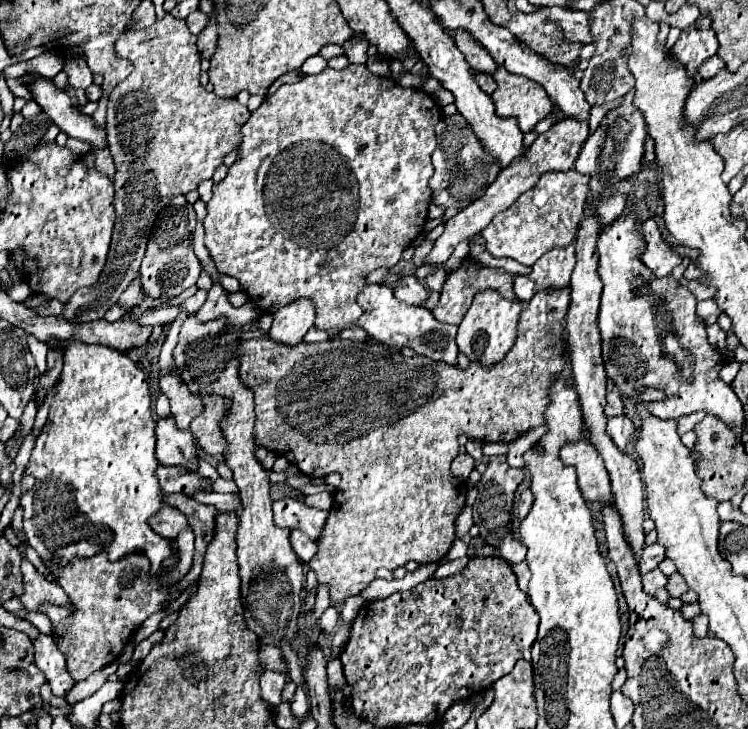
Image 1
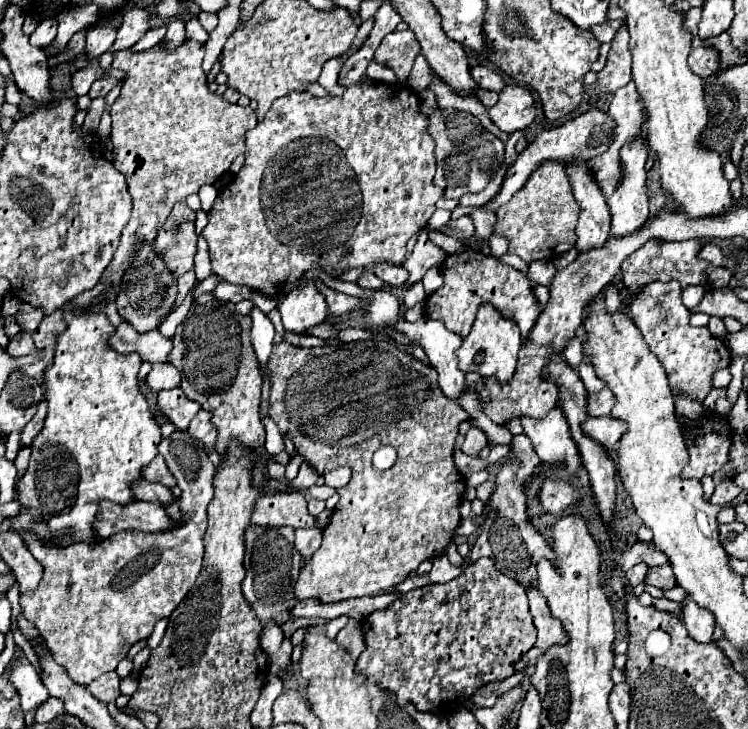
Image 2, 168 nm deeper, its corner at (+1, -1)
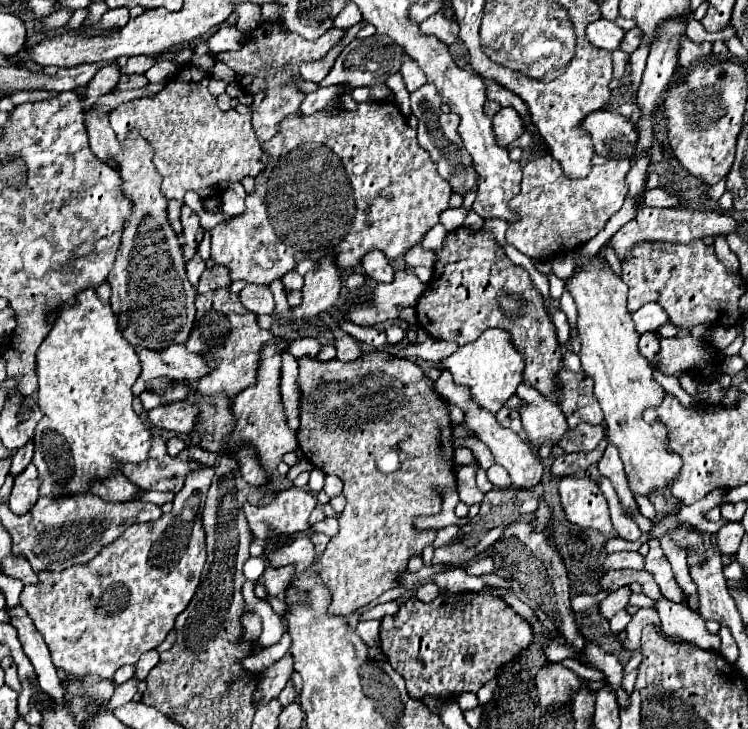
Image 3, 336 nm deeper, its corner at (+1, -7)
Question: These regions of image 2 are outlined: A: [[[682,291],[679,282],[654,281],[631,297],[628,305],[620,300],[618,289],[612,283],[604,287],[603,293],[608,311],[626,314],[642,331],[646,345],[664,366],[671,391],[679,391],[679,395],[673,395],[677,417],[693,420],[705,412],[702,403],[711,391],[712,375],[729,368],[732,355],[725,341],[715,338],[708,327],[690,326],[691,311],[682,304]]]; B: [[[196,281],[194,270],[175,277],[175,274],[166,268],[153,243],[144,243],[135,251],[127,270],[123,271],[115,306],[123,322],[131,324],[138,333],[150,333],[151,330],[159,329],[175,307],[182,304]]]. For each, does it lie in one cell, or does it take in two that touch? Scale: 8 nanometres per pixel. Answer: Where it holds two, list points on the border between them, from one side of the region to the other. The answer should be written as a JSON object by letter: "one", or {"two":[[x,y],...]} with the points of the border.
{"A":"one","B":{"two":[[177,277],[177,291],[176,305]]}}

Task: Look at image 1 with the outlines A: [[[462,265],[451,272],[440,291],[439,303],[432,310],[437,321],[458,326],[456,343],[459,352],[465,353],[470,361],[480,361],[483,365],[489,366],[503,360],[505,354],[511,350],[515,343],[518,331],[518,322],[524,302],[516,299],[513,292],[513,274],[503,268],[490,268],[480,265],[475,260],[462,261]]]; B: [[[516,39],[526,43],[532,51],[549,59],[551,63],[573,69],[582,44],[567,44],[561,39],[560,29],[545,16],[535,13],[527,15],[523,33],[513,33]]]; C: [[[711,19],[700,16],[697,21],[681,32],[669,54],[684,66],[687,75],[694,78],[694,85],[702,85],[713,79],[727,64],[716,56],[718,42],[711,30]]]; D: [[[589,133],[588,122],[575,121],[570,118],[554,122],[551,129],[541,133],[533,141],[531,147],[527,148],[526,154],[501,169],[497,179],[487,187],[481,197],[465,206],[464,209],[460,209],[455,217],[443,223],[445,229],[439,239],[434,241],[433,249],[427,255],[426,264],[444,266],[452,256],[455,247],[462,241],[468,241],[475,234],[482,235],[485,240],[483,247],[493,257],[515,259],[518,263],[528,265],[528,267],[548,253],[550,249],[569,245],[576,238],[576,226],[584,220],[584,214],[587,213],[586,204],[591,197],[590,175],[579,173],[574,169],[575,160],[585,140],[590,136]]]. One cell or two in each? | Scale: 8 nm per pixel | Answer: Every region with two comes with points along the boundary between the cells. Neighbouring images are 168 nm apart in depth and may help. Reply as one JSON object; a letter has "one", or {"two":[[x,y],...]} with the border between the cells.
{"A":{"two":[[516,299],[507,298],[494,288],[483,288],[472,297],[470,305],[458,326]]},"B":"one","C":{"two":[[715,56],[711,56],[694,73],[694,77]]},"D":{"two":[[573,169],[544,173],[530,188],[501,210],[480,233]]}}

